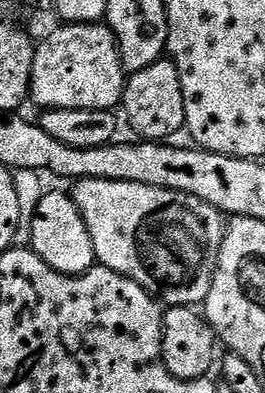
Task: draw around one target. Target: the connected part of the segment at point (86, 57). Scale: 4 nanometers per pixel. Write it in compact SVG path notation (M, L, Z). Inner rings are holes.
M75 22L72 24L58 25L58 30L53 30L46 36L42 42L36 43L33 51L33 71L31 72L31 84L29 85L29 92L32 101L38 102L41 105L42 111L47 110L113 110L120 107L121 97L125 91L125 84L127 81L127 71L125 66L121 63L121 54L117 50L117 41L115 36L109 30L108 25L98 24L96 22Z

